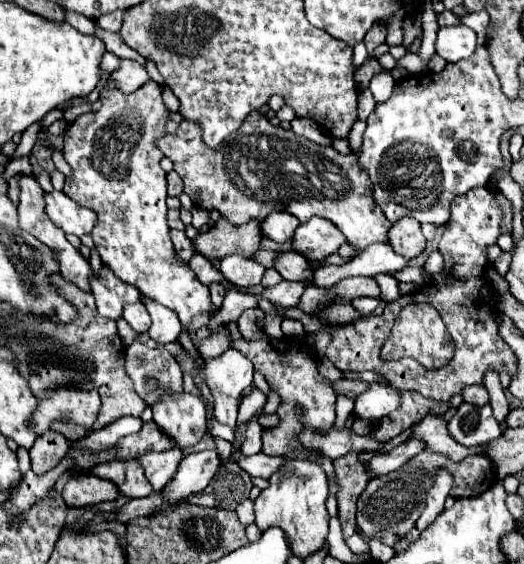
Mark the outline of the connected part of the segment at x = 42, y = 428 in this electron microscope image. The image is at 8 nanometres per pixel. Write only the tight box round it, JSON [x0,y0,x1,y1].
[32,390,100,436]

